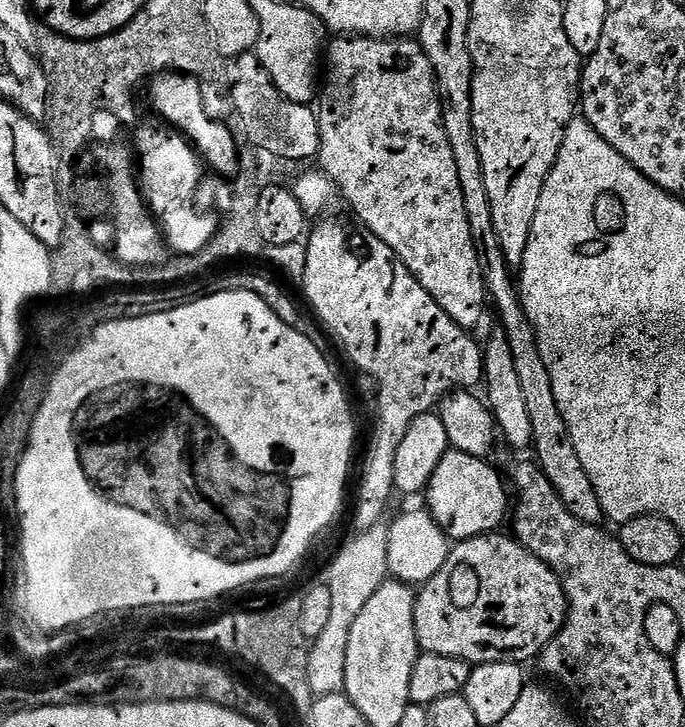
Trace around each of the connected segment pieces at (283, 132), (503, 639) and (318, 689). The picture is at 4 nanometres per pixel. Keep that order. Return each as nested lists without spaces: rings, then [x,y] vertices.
[[[255,51],[247,52],[241,56],[235,57],[236,78],[234,74],[234,83],[230,88],[230,104],[240,115],[240,124],[244,127],[244,132],[248,135],[248,140],[253,149],[261,147],[270,150],[273,154],[278,154],[279,158],[288,159],[293,162],[300,160],[308,160],[319,157],[320,155],[320,118],[319,115],[309,105],[299,104],[298,102],[290,102],[290,98],[286,98],[278,90],[278,86],[274,86],[274,82],[270,78],[270,74],[266,74],[266,70],[262,66],[262,62],[256,57]]]
[[[499,531],[488,533],[486,536],[475,536],[469,540],[461,540],[449,551],[446,562],[434,578],[430,578],[419,589],[416,597],[416,609],[414,610],[414,626],[416,627],[416,641],[420,643],[421,652],[430,654],[446,654],[446,658],[458,658],[465,660],[470,665],[477,664],[518,664],[523,665],[524,660],[535,661],[553,638],[560,633],[562,626],[568,617],[568,599],[562,590],[562,582],[554,574],[546,562],[542,562],[530,550],[526,550],[520,545],[520,541],[511,535],[500,536]]]
[[[377,526],[368,532],[353,535],[353,540],[337,554],[328,568],[326,583],[330,590],[330,619],[322,634],[311,641],[308,649],[308,681],[313,697],[329,696],[344,691],[346,678],[346,646],[350,646],[350,630],[362,606],[374,598],[374,594],[389,579],[388,528]]]

